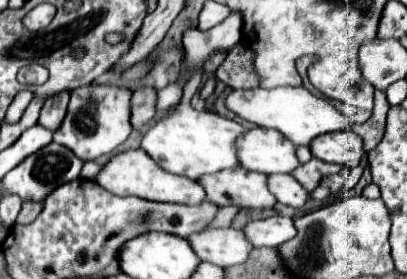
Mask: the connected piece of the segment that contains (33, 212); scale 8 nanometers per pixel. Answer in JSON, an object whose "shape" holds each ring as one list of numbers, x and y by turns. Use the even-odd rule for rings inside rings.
{"shape":[[25,202,22,204,16,224,31,224,39,216,41,210,43,210,43,202]]}

